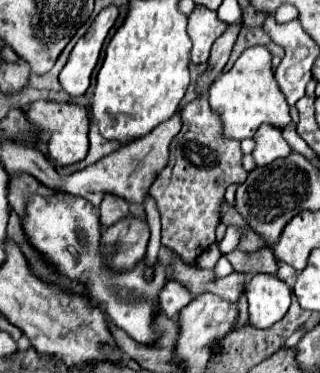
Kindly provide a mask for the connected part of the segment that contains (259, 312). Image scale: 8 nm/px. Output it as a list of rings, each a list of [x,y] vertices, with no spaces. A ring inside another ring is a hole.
[[[254,275],[246,287],[250,323],[266,329],[280,321],[290,307],[290,295],[290,287],[276,275]]]

